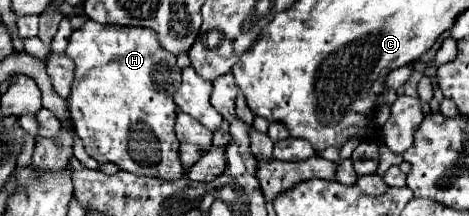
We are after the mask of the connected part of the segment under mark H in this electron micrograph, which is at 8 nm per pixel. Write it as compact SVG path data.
M89 19L83 27L71 33L65 55L75 63L71 93L65 101L71 113L73 129L77 129L77 135L83 139L85 151L99 163L113 161L119 169L135 175L149 173L161 179L183 177L185 169L179 163L179 141L173 129L177 117L173 95L181 85L181 69L177 67L177 57L163 49L157 33L145 27L101 25Z

